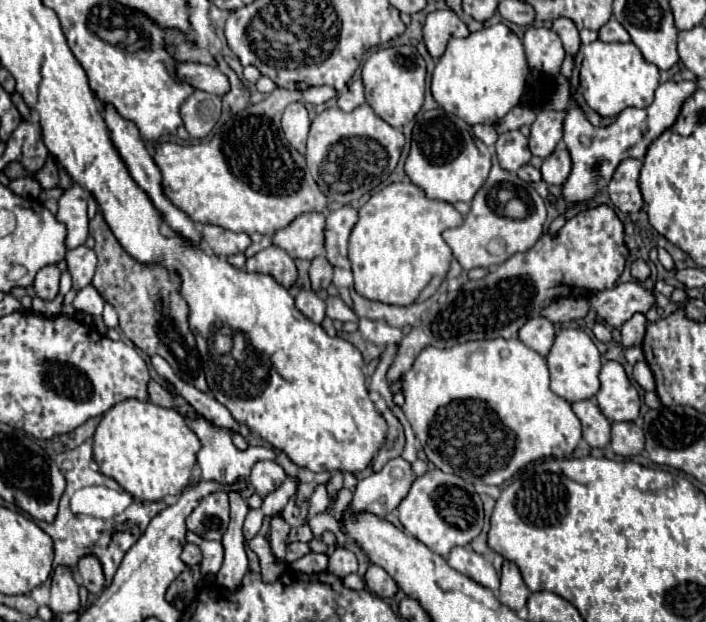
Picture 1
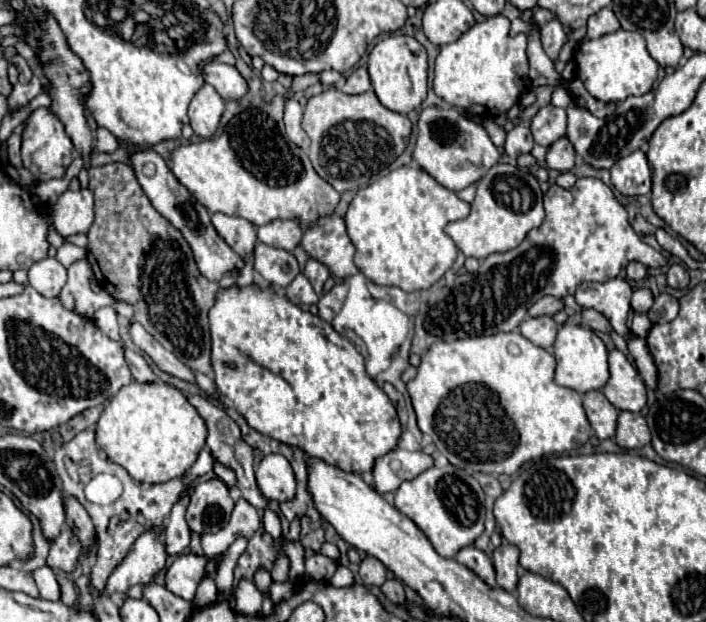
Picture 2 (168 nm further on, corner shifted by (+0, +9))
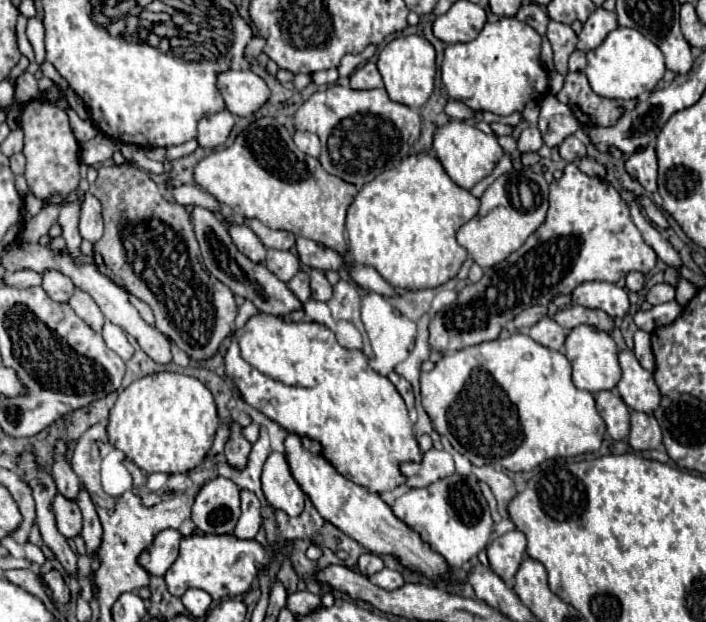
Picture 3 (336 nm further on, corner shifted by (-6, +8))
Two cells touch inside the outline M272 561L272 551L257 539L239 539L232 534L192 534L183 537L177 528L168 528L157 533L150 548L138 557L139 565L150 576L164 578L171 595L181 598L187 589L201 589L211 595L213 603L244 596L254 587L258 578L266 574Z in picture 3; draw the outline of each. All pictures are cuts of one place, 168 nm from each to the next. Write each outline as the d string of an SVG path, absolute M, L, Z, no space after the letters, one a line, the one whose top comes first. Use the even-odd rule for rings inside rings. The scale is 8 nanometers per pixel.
M168 528L157 533L150 548L139 555L139 565L142 565L150 576L164 578L166 571L177 560L181 537L182 534L177 528Z
M212 534L181 537L179 555L166 571L164 580L169 593L181 598L187 589L201 589L209 593L212 602L230 597L244 596L254 587L260 576L266 574L273 561L273 553L257 539L239 539L236 535L212 536Z

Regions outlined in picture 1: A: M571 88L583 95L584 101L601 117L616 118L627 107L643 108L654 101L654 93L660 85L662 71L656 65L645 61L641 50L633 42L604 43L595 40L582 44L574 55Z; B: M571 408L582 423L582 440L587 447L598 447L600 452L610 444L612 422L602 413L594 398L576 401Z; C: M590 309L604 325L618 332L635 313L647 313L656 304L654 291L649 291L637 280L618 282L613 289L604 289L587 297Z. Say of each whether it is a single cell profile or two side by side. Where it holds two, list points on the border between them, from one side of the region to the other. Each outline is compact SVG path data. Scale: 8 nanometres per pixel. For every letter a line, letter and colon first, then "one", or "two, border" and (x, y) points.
A: one
B: one
C: one

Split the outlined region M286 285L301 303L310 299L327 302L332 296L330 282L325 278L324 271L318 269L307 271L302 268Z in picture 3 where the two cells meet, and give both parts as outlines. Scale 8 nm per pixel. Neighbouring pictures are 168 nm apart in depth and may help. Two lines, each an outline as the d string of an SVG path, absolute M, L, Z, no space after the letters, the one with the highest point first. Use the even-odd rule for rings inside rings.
M300 269L297 275L293 276L286 285L301 303L305 303L311 299L310 274L307 269Z
M309 270L311 299L327 302L332 296L332 286L325 278L324 271Z

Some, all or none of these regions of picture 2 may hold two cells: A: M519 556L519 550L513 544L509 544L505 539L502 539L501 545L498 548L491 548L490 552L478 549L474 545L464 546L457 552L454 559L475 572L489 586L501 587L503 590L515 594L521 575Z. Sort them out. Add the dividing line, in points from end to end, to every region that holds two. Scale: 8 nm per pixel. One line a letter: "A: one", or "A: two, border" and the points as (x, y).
A: two, border (490, 552), (489, 555), (492, 559), (495, 580), (498, 586)

